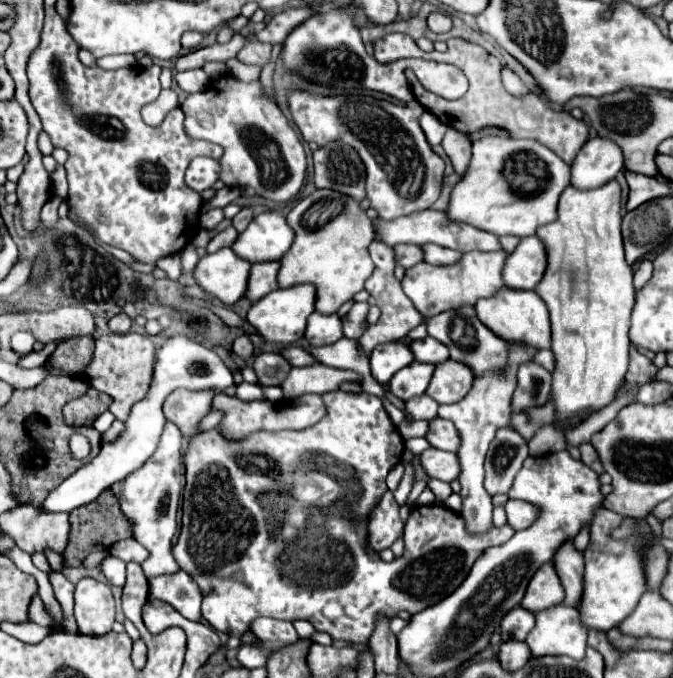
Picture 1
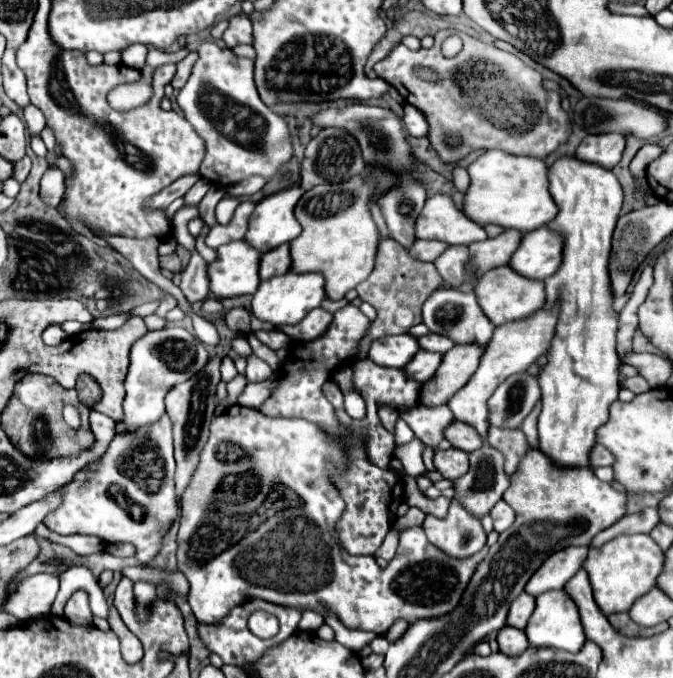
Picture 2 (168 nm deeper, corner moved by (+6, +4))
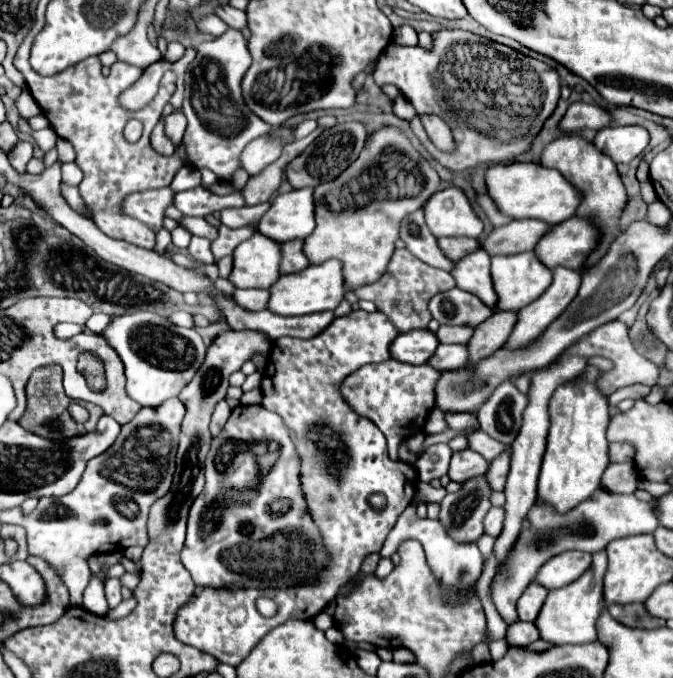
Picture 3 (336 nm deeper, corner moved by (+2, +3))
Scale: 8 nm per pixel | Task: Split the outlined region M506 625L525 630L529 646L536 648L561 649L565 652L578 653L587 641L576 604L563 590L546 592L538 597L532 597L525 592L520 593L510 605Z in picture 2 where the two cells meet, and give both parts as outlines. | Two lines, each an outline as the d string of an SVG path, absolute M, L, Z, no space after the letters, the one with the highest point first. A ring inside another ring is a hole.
M554 590L535 597L535 608L526 624L525 634L529 646L561 649L570 653L578 653L587 641L576 604L563 590Z
M520 593L520 596L516 597L510 605L506 625L515 629L525 630L534 608L535 597L532 597L529 593Z

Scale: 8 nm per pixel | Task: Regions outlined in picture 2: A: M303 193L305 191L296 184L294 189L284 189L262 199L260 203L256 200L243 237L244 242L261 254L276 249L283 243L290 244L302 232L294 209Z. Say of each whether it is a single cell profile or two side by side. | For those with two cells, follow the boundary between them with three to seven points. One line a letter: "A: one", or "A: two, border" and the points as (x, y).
A: one

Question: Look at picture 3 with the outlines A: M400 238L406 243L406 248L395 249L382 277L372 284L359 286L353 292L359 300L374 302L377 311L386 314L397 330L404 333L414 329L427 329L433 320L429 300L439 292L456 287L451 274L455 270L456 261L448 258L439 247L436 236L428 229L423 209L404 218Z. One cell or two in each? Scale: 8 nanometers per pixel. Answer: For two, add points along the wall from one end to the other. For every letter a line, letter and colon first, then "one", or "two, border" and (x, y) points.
A: two, border (405, 248), (421, 261), (450, 272)

